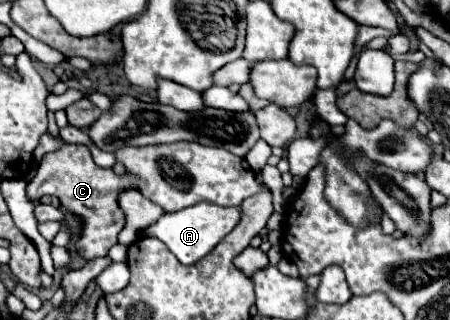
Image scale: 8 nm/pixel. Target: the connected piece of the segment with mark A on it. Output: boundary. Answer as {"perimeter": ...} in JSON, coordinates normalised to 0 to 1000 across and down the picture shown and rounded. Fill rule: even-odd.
{"perimeter":[[[440,634],[431,647],[413,647],[387,666],[364,666],[347,697],[316,716],[316,741],[351,741],[369,772],[396,803],[400,822],[427,828],[467,791],[529,697],[533,647],[484,647],[471,634]]]}

